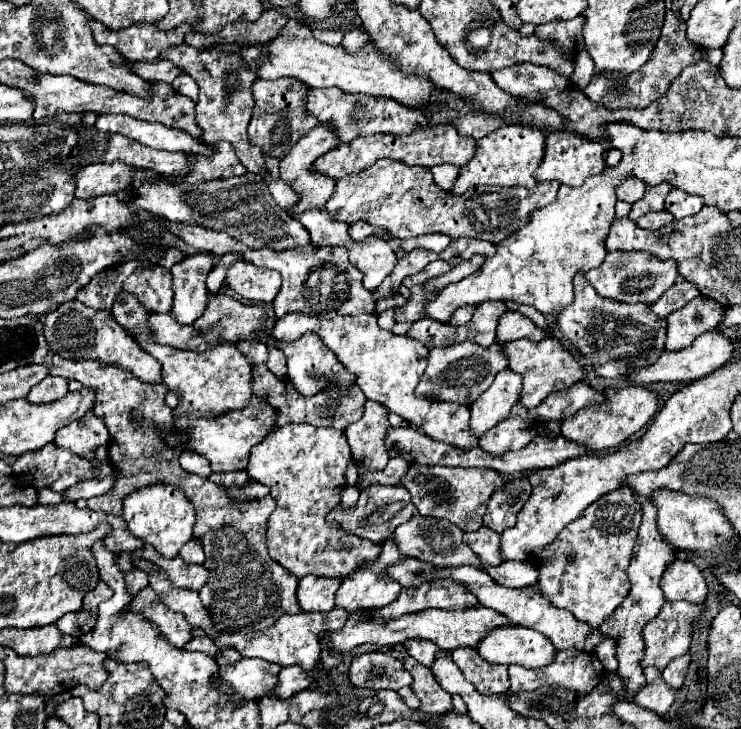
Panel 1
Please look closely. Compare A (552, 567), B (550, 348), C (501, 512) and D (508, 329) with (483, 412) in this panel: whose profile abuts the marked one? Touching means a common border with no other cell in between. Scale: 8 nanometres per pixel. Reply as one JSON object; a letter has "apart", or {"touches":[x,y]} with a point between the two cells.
{"A":"apart","B":{"touches":[521,378]},"C":"apart","D":"apart"}

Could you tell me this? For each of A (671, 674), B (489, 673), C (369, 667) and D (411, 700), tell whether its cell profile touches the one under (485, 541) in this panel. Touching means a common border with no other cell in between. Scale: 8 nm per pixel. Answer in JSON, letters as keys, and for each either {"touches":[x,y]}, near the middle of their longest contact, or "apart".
{"A":"apart","B":"apart","C":"apart","D":"apart"}

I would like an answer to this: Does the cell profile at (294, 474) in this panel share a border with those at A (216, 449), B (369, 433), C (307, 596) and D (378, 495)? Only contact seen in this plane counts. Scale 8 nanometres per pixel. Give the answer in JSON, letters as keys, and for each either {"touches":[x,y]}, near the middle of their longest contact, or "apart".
{"A":{"touches":[255,445]},"B":{"touches":[348,445]},"C":{"touches":[321,576]},"D":{"touches":[349,531]}}

